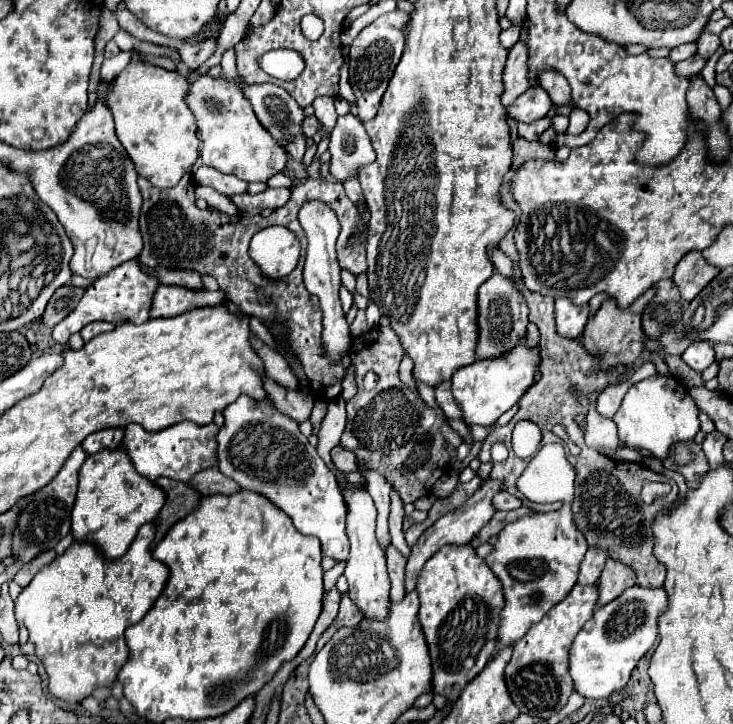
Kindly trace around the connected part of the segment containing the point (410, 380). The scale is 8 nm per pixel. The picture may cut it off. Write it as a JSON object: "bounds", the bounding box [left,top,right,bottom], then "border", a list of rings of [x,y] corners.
{"bounds":[399,354,417,392],"border":[[[404,354],[399,367],[399,377],[411,390],[417,392],[415,380],[412,376],[413,362],[407,354]]]}

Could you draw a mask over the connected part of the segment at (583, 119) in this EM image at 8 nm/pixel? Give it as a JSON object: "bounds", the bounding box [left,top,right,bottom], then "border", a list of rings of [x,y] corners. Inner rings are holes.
{"bounds":[568,108,590,134],"border":[[[574,108],[574,110],[572,110],[572,114],[570,114],[568,134],[580,134],[580,132],[584,132],[584,130],[586,130],[586,126],[588,126],[588,120],[590,120],[590,116],[588,116],[584,110]]]}

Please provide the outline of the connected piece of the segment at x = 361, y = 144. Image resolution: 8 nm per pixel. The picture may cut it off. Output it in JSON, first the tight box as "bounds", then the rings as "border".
{"bounds":[330,114,376,184],"border":[[[352,114],[338,118],[336,128],[330,132],[330,154],[330,174],[340,184],[356,176],[360,166],[366,166],[376,160],[370,136],[366,134],[362,122]]]}

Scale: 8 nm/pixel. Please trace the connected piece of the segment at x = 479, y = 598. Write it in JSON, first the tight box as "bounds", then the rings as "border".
{"bounds":[416,544,504,698],"border":[[[468,544],[444,546],[420,570],[416,592],[420,598],[418,618],[432,660],[432,692],[458,698],[464,686],[484,670],[496,644],[500,606],[504,606],[500,582]]]}

